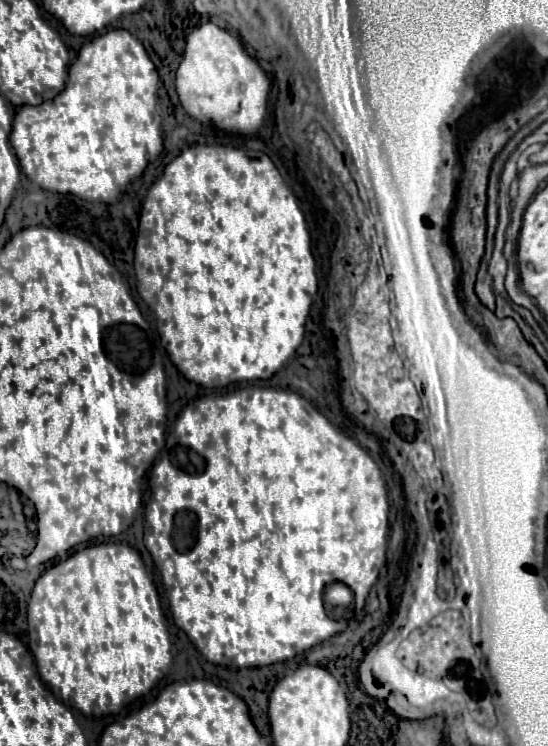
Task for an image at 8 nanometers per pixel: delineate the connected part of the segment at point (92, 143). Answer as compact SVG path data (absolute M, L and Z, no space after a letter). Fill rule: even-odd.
M111 30L85 44L69 66L65 90L41 106L21 106L13 120L11 146L29 180L43 190L73 194L87 202L113 206L125 188L163 152L161 116L157 112L159 74L143 44L127 30Z

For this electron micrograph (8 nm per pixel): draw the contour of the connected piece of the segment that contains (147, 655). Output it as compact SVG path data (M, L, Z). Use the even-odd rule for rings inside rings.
M97 544L97 546L89 546L83 548L79 552L75 552L73 556L69 556L67 560L55 564L53 568L49 568L35 584L31 600L29 600L29 610L27 610L27 620L29 620L29 648L35 656L35 664L37 664L37 672L41 676L41 680L49 686L49 690L53 692L53 696L57 696L57 700L61 700L63 704L69 704L69 708L77 708L83 714L89 716L111 716L111 714L119 714L127 704L131 704L133 700L149 694L155 684L169 672L171 668L171 642L169 642L169 632L165 628L163 622L163 612L161 612L161 604L159 604L159 596L157 590L151 582L151 578L145 572L145 564L139 556L137 550L133 550L127 544Z

